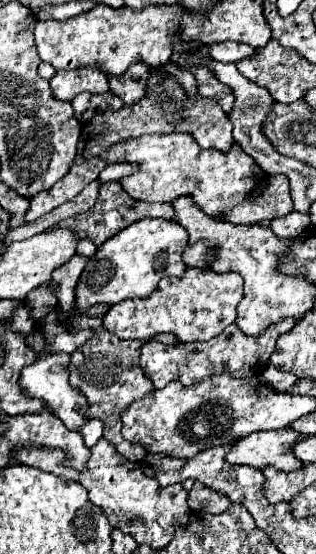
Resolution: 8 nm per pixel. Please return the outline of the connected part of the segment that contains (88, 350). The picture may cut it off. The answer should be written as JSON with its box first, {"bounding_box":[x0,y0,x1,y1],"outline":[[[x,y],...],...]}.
{"bounding_box":[70,318,152,462],"outline":[[[72,318],[70,326],[72,326],[72,330],[84,330],[84,328],[96,330],[96,334],[72,354],[72,362],[70,362],[70,384],[76,386],[88,398],[88,404],[90,404],[90,412],[86,412],[86,416],[100,418],[104,422],[104,438],[126,460],[132,460],[132,462],[142,460],[146,456],[146,450],[142,446],[134,446],[134,444],[126,442],[120,434],[120,428],[122,428],[120,412],[126,410],[134,400],[150,394],[150,390],[152,390],[150,380],[146,378],[146,374],[142,372],[140,362],[138,362],[142,342],[114,338],[114,334],[110,334],[108,330],[102,328],[102,320],[98,320],[98,318]]]}

